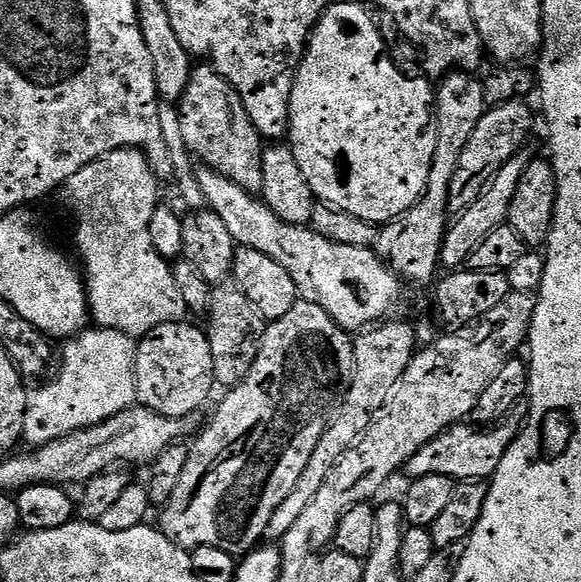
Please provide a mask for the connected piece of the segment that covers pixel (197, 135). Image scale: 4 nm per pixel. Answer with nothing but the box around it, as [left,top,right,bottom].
[178,62,266,194]

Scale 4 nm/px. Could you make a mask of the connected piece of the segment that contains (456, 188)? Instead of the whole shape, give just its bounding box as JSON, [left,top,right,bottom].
[448,100,532,214]

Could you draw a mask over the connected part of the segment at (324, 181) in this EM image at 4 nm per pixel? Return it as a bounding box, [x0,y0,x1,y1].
[287,2,438,226]

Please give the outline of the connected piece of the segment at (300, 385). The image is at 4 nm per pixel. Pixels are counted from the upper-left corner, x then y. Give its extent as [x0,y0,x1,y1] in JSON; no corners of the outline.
[158,298,356,554]

